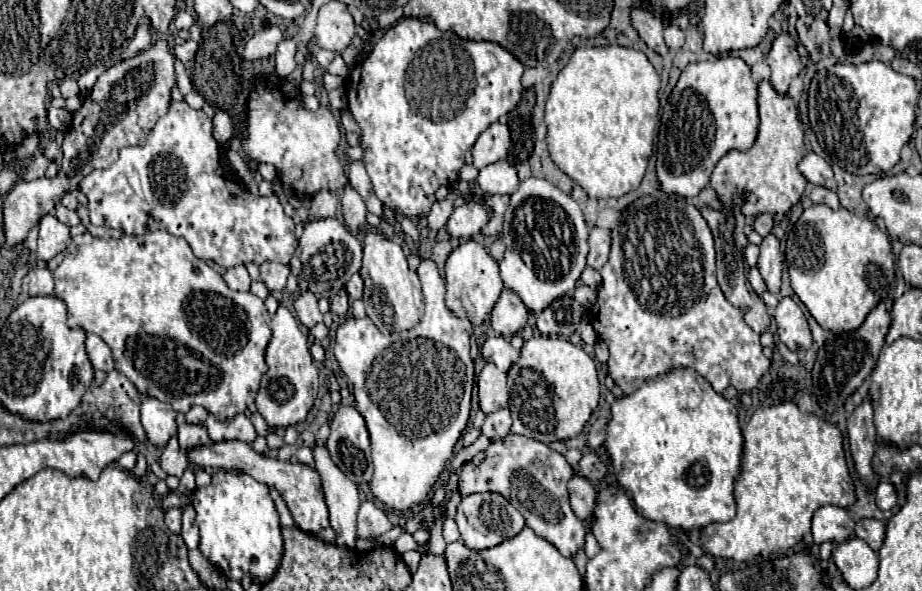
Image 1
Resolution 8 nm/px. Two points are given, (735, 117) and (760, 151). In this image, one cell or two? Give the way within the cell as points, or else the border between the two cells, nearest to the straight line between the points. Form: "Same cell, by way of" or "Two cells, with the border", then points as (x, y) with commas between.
Two cells, with the border (719, 162), (729, 152), (747, 151), (755, 143), (760, 124), (758, 85)

